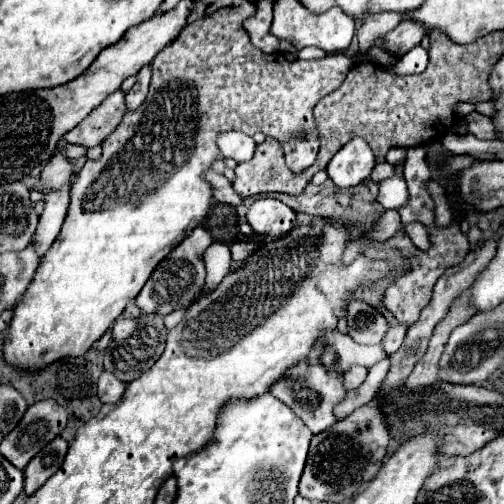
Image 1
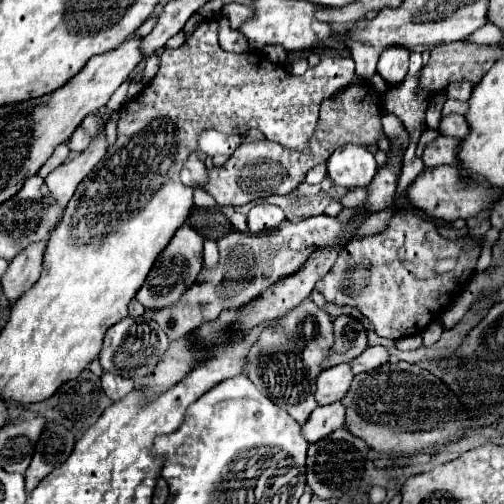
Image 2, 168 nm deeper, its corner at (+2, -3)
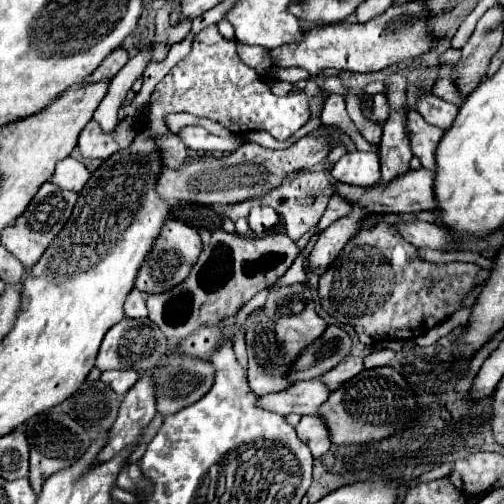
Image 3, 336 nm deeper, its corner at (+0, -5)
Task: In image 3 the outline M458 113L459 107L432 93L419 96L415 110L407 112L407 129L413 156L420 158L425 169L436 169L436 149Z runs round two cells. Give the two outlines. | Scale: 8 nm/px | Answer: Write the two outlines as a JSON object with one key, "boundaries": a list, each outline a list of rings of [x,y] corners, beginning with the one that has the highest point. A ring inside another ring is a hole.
{"boundaries":[[[[432,93],[419,96],[415,110],[422,114],[427,123],[431,123],[445,132],[452,127],[459,113],[459,107],[443,101]]],[[[418,111],[407,112],[407,129],[413,156],[420,158],[422,167],[436,169],[436,149],[445,131],[427,123]]]]}

